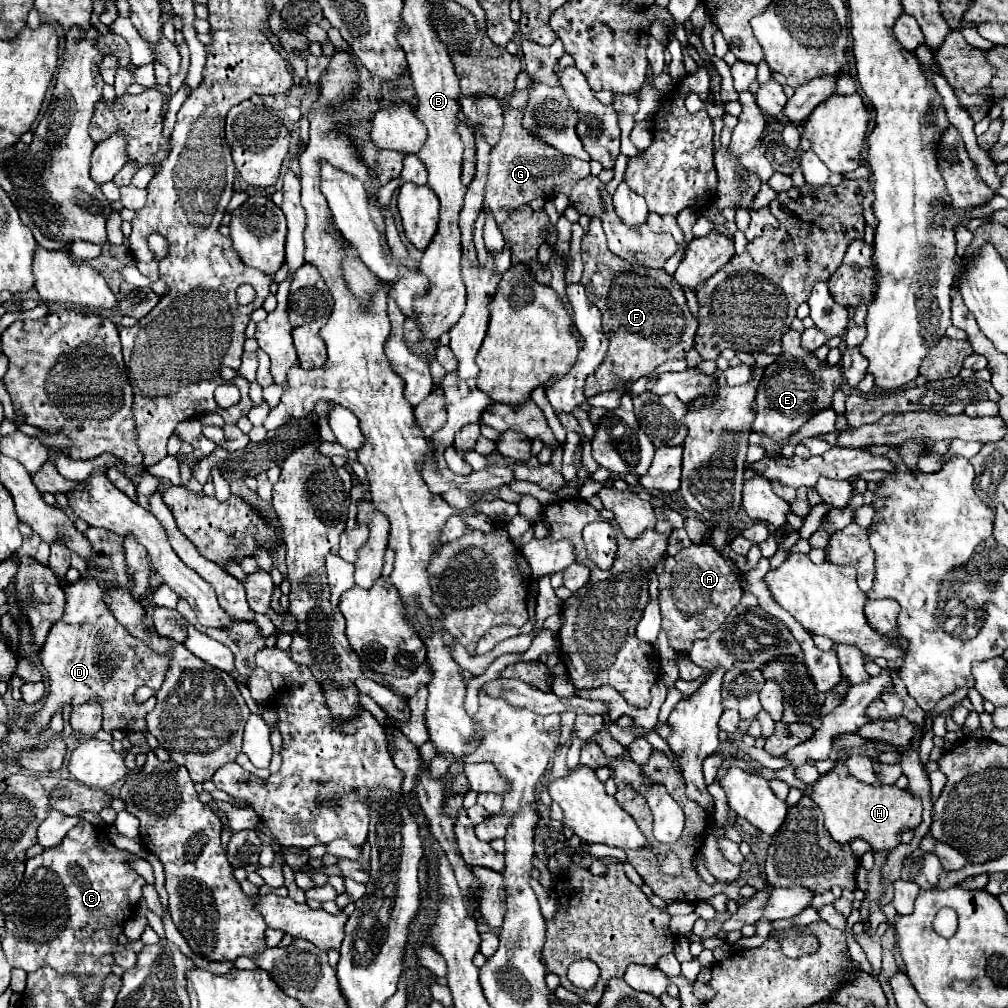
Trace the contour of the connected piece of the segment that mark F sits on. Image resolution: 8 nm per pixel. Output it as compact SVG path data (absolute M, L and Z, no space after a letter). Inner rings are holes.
M598 218L590 220L590 230L582 236L582 262L582 284L588 300L600 308L602 326L610 340L604 362L586 382L586 398L650 376L670 358L686 358L694 344L698 320L688 310L684 292L672 276L616 258L606 246Z

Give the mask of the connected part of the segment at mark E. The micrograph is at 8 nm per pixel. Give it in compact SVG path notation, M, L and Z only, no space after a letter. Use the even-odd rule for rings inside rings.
M790 330L782 338L782 352L776 362L766 366L764 378L758 386L756 396L756 418L754 432L764 434L772 440L790 438L802 424L806 424L816 412L830 408L832 394L838 386L842 386L842 374L838 366L826 366L814 358L812 352L806 352L800 346L800 334Z

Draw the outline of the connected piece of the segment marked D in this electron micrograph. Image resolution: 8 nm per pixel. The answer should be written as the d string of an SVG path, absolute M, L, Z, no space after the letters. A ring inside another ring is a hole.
M88 528L86 538L92 542L92 558L94 564L88 566L88 580L78 580L76 584L68 586L66 592L66 610L64 616L52 624L50 634L42 646L40 662L44 672L48 674L50 690L44 702L44 708L34 716L34 720L26 726L26 730L36 736L42 732L52 714L64 704L84 704L92 698L100 698L104 708L104 730L128 730L128 732L146 732L146 714L156 706L156 696L148 698L144 704L134 702L134 692L140 686L148 686L158 690L164 682L164 670L168 664L168 656L152 654L144 642L132 638L124 626L120 626L114 614L108 610L104 602L104 584L128 584L130 578L124 570L124 552L118 534L112 534L104 528Z

